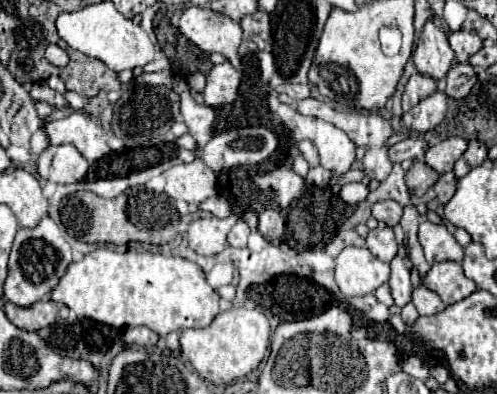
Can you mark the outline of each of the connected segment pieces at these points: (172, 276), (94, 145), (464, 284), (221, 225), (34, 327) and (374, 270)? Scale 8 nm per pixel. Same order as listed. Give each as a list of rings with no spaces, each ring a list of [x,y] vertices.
[[[97,249],[89,253],[83,261],[71,263],[59,285],[51,291],[51,299],[65,303],[81,319],[93,319],[111,327],[139,327],[145,325],[157,335],[165,337],[171,331],[181,331],[189,327],[207,327],[219,315],[219,293],[207,283],[203,269],[183,257],[165,257],[159,253],[139,253],[139,251],[113,251]]]
[[[81,111],[71,113],[67,119],[43,123],[43,131],[51,145],[73,145],[89,163],[95,163],[109,153],[105,129]]]
[[[443,261],[443,263],[433,263],[427,275],[423,277],[423,285],[437,293],[445,305],[453,305],[465,297],[469,297],[477,285],[465,277],[463,267],[455,261]]]
[[[229,215],[225,219],[209,217],[193,221],[187,231],[189,247],[199,255],[221,253],[227,247],[227,233],[231,231],[233,223],[237,223],[237,215]]]
[[[51,299],[37,301],[29,307],[17,307],[15,303],[7,301],[3,309],[5,309],[9,321],[13,325],[17,325],[19,329],[25,329],[25,331],[39,331],[41,327],[55,323],[57,313],[59,313],[57,303],[53,303]]]
[[[345,247],[337,257],[335,281],[343,295],[361,297],[387,283],[389,265],[379,261],[367,247]]]

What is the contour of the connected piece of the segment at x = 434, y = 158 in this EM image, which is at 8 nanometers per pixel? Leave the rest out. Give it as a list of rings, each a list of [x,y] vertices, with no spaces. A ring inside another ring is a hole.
[[[449,137],[425,151],[425,163],[433,167],[437,173],[453,171],[455,161],[465,153],[467,139],[463,137]]]

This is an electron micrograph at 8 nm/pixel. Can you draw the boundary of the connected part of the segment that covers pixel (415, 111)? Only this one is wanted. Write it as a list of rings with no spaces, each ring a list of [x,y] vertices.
[[[437,91],[427,99],[423,99],[419,105],[415,105],[409,113],[405,113],[403,125],[409,131],[427,133],[445,119],[445,113],[447,113],[447,95]]]

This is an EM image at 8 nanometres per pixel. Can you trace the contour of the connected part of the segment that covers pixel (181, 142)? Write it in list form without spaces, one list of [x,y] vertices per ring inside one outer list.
[[[183,135],[179,137],[175,144],[178,148],[189,149],[195,157],[201,157],[201,155],[199,155],[199,147],[197,147],[197,143],[195,143],[195,139],[193,139],[191,135]]]

